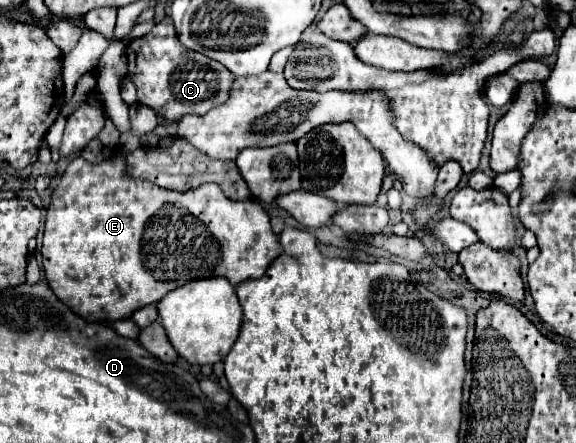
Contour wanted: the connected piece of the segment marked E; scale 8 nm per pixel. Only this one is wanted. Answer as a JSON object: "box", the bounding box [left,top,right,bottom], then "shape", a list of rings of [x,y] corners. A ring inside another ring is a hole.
{"box":[41,147,281,321],"shape":[[[119,147],[101,163],[75,157],[53,189],[51,205],[47,207],[41,249],[45,275],[53,293],[81,317],[89,321],[131,317],[139,307],[157,303],[169,291],[195,279],[221,275],[235,285],[247,277],[261,277],[273,257],[281,253],[279,239],[269,225],[269,215],[257,201],[233,201],[213,183],[187,191],[161,189],[129,175],[125,157]]]}

